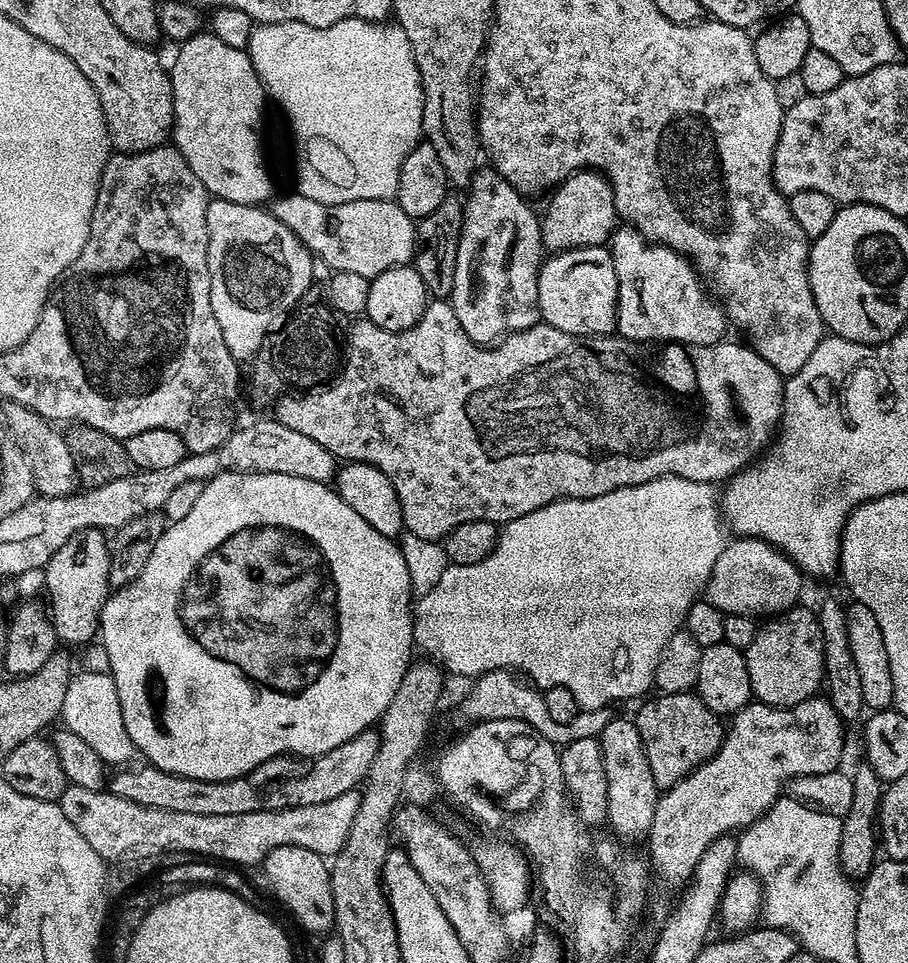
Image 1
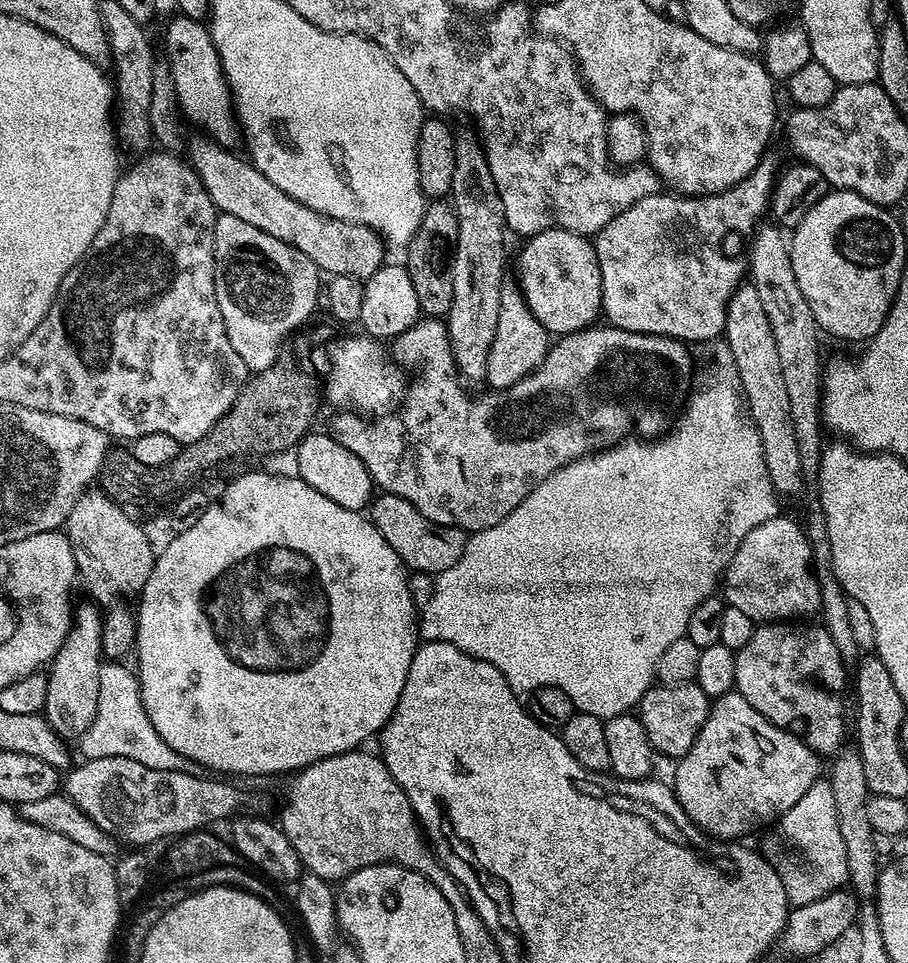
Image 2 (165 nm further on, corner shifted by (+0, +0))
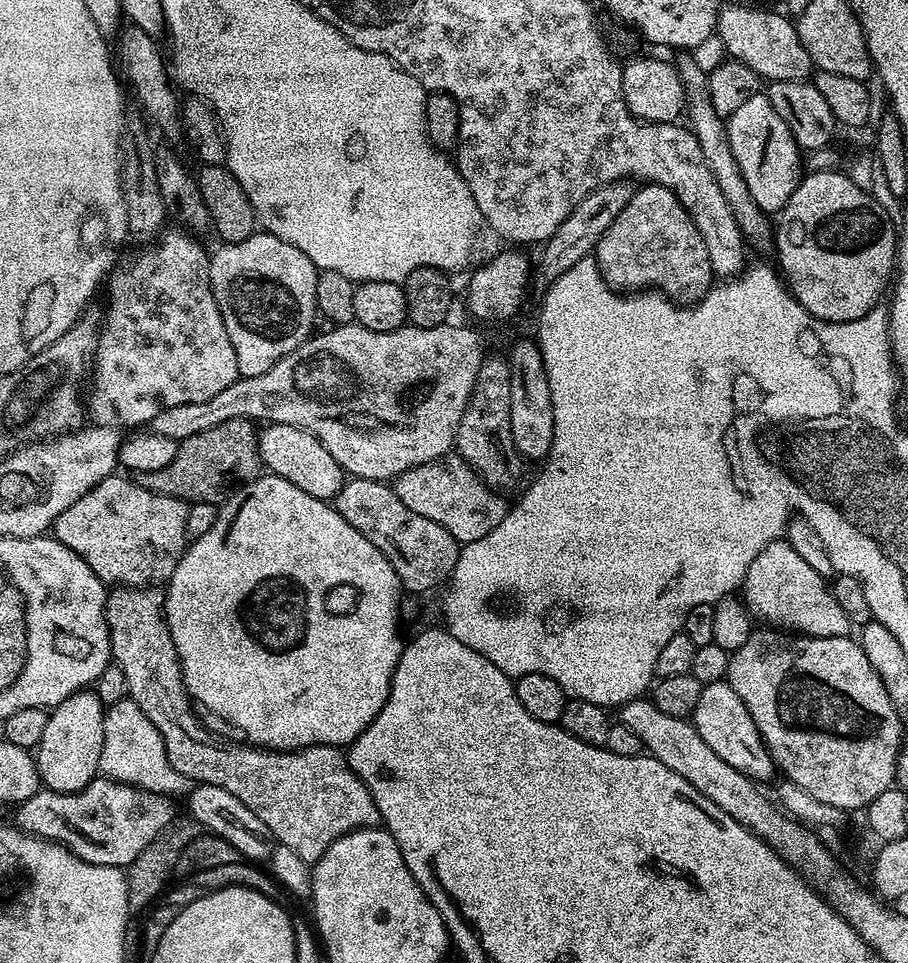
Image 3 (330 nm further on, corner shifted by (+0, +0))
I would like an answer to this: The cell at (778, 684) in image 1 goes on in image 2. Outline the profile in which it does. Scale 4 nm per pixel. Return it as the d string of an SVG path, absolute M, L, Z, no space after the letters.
M764 622L756 629L756 633L750 638L750 642L746 642L746 646L735 649L736 661L734 662L734 678L736 679L735 691L742 694L742 698L746 698L746 702L750 702L750 706L754 706L754 710L758 710L758 714L762 714L772 724L776 724L780 728L785 728L787 732L792 732L799 736L801 740L805 740L810 747L815 750L821 757L828 758L836 754L845 747L844 743L844 695L850 692L850 672L846 667L846 663L842 658L842 654L838 652L837 646L831 640L830 634L823 626L817 628L803 628L800 622Z

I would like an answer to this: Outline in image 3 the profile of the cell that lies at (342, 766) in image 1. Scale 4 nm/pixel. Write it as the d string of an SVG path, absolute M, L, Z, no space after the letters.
M100 774L90 781L81 792L55 792L49 788L41 787L30 798L26 798L15 809L15 827L32 836L40 836L43 840L52 840L55 844L62 844L70 849L75 856L91 864L114 866L121 870L127 869L129 864L154 842L160 832L164 832L173 820L177 819L178 812L173 797L161 796L158 792L147 792L141 788L131 788L117 780L110 780Z

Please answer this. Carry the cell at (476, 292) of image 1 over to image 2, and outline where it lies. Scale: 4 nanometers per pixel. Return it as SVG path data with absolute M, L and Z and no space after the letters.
M506 282L500 287L500 305L498 306L498 324L494 330L494 342L486 362L486 384L489 389L503 390L514 386L526 378L546 358L550 347L550 334L530 314L520 293L519 283Z

